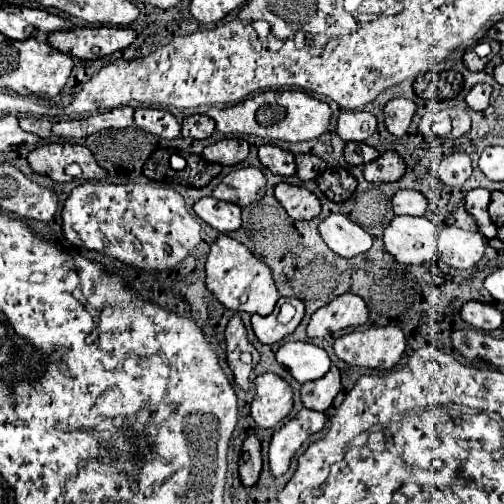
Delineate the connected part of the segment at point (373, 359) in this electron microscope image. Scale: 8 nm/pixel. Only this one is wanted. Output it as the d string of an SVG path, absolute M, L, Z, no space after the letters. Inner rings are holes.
M398 326L356 330L334 342L336 356L350 366L376 370L394 368L406 350L406 336Z

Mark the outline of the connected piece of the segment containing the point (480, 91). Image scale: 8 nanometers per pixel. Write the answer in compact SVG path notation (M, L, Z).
M476 84L476 86L468 92L468 96L466 96L466 104L468 104L472 110L486 110L486 108L488 108L490 92L492 92L492 86L490 86L490 84Z

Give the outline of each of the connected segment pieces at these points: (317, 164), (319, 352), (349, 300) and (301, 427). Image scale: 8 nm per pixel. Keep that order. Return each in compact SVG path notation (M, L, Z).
M296 154L296 168L298 168L296 176L306 182L306 180L314 180L318 174L322 174L326 168L326 162L312 154Z
M286 342L284 346L278 348L276 360L300 384L318 380L330 370L328 354L322 348L308 342Z
M342 294L330 304L322 306L308 324L310 338L322 338L330 332L338 332L350 326L362 326L368 320L368 308L356 294Z
M302 408L292 420L288 420L280 430L272 434L270 442L270 472L272 476L282 476L290 468L290 460L296 454L296 450L302 446L302 442L320 432L324 428L326 416L322 412L312 412L308 408Z

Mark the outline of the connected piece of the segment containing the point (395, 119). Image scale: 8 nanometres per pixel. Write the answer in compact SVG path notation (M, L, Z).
M394 98L384 106L384 126L394 136L404 136L410 120L416 112L416 104L408 98Z

